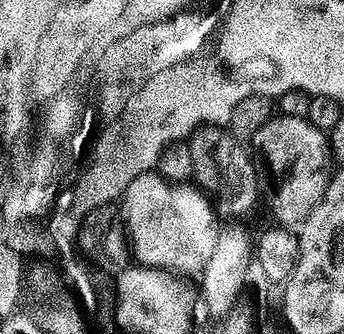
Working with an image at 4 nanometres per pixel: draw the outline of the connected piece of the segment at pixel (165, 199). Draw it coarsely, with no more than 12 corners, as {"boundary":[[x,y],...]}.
{"boundary":[[153,170],[122,197],[131,255],[200,274],[217,209],[195,183]]}

